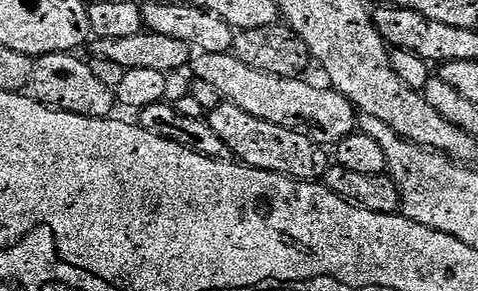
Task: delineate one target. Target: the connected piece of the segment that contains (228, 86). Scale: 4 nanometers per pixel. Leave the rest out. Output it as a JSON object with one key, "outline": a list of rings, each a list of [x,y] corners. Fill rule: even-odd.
{"outline":[[[233,52],[198,53],[192,61],[192,73],[197,80],[199,77],[208,88],[222,93],[220,97],[223,102],[230,102],[236,107],[242,108],[244,112],[255,116],[256,119],[266,120],[268,123],[278,124],[280,127],[287,128],[288,131],[299,132],[300,135],[308,136],[320,146],[337,146],[338,142],[343,141],[349,133],[355,132],[355,107],[343,93],[338,92],[333,87],[321,89],[318,85],[309,85],[306,79],[277,77],[276,75],[268,75],[264,71],[256,71],[252,67],[245,65],[239,57],[234,56]]]}

